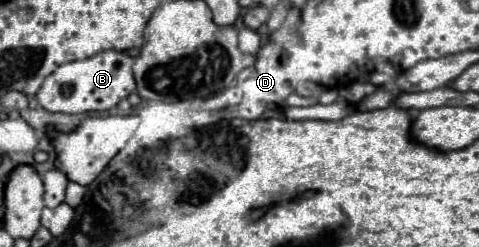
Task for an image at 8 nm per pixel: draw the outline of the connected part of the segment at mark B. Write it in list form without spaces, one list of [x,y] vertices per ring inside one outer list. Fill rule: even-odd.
[[[103,51],[83,61],[71,61],[45,79],[37,93],[37,101],[51,113],[87,113],[87,111],[109,111],[121,99],[127,99],[135,91],[133,79],[133,57],[125,51]]]

